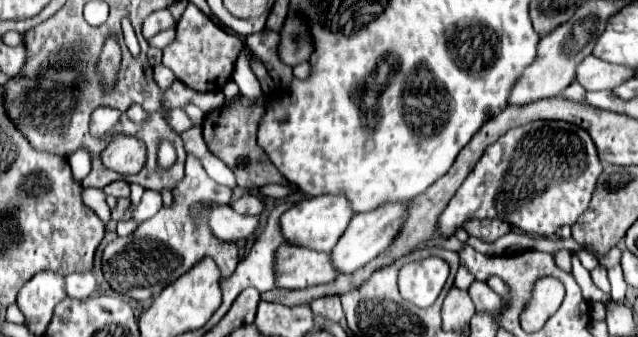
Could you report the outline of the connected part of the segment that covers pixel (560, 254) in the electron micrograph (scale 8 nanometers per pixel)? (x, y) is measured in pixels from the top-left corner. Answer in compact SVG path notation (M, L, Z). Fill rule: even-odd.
M557 250L553 256L555 256L555 264L557 264L561 270L571 272L571 254L569 254L569 250Z

